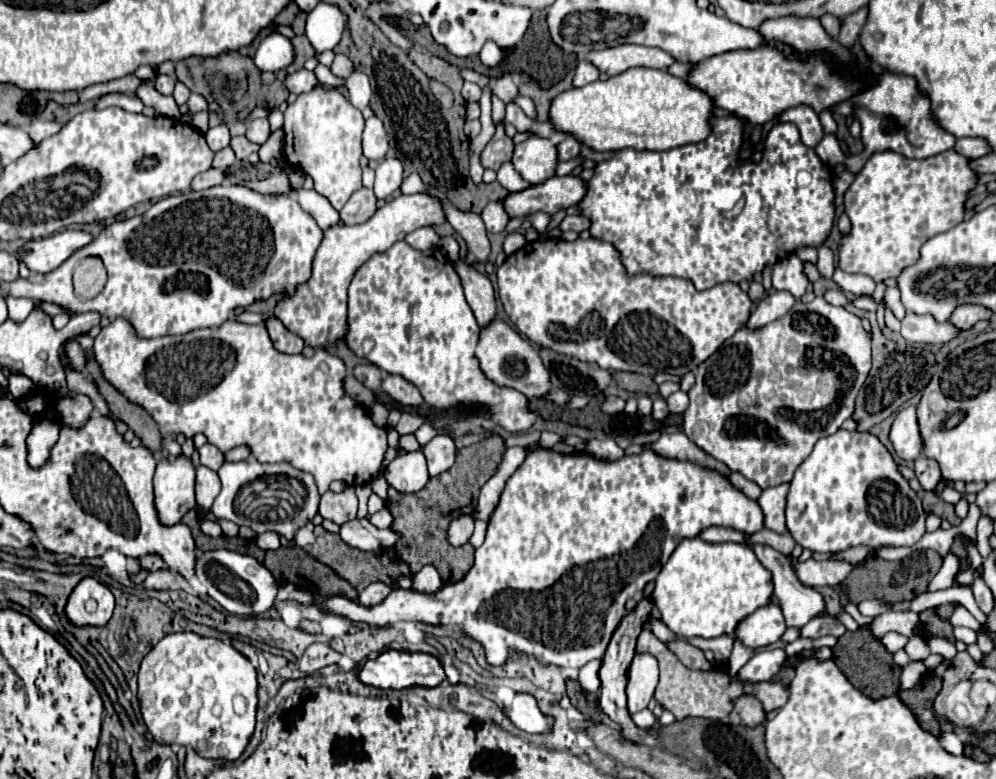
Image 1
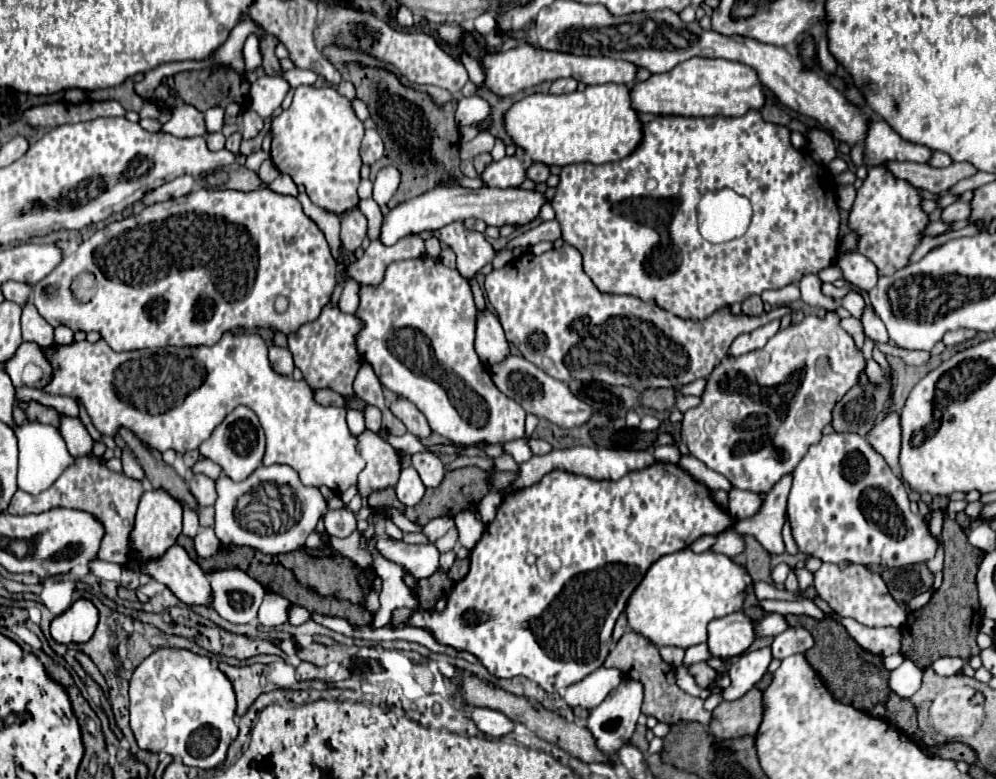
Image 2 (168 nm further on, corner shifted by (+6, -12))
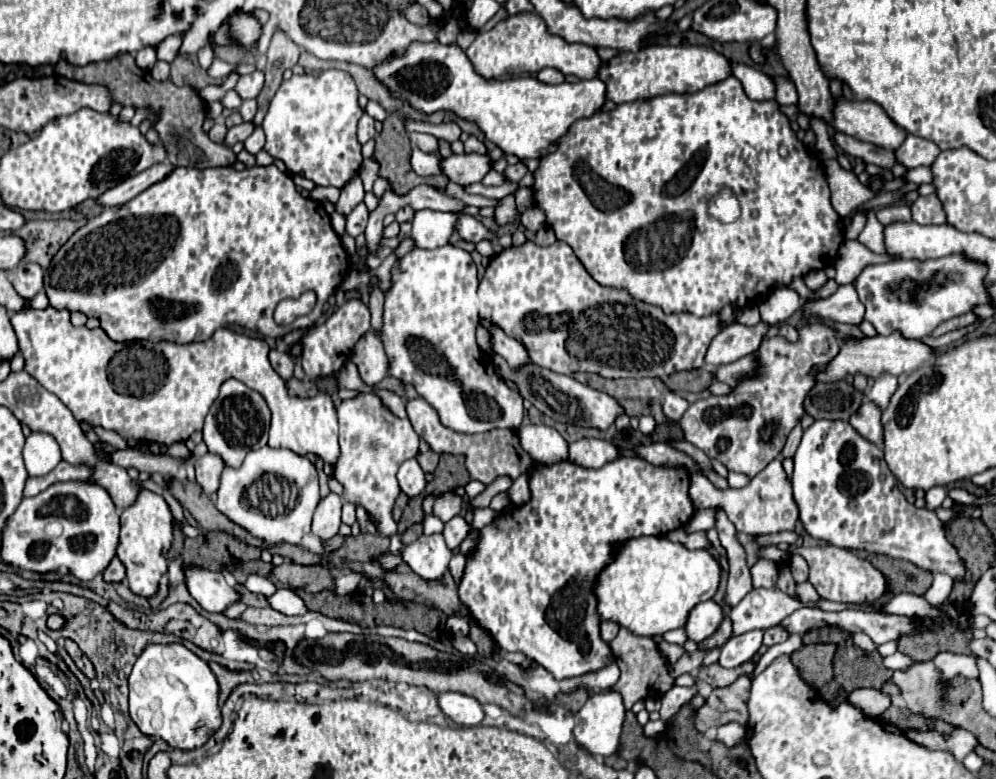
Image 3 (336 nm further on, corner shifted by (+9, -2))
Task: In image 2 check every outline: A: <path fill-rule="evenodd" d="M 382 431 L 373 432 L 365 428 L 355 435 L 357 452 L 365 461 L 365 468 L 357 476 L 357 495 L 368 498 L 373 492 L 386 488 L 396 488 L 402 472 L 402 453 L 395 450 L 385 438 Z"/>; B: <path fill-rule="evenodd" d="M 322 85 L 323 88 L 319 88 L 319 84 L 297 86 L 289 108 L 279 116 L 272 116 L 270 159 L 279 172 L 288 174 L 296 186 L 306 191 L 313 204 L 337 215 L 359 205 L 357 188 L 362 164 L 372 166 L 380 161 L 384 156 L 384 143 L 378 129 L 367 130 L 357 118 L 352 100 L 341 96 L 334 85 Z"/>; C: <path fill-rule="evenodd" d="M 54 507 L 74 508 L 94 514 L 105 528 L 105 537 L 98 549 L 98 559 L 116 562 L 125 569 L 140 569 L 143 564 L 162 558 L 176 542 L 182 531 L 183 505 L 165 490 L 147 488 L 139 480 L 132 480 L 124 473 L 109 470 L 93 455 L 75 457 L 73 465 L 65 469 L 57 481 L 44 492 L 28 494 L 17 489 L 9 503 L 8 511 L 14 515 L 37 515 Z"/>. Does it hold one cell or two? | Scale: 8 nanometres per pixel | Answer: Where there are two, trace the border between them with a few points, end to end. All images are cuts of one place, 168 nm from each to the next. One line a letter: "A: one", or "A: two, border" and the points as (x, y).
A: one
B: two, border (365, 128), (359, 147), (362, 163)
C: two, border (146, 489), (140, 496), (137, 504), (133, 525), (128, 533), (126, 561), (122, 565)

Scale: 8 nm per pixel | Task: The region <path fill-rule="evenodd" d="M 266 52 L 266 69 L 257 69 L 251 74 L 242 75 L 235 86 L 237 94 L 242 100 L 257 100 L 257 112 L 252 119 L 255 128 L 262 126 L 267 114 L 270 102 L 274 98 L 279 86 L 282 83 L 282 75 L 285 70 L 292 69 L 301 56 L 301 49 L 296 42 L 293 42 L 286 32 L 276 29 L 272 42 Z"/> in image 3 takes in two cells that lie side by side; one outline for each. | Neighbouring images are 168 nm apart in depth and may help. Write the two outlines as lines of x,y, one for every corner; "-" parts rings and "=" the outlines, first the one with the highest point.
276,29
272,37
272,42
266,52
267,62
264,69
265,86
257,100
257,112
252,119
255,128
262,126
262,122
267,114
270,102
274,98
279,86
282,83
282,75
285,70
292,69
301,56
301,49
296,42
293,42
286,32
=
257,69
251,74
242,75
235,86
237,94
239,94
242,100
256,99
261,94
262,89
265,86
265,74
264,71

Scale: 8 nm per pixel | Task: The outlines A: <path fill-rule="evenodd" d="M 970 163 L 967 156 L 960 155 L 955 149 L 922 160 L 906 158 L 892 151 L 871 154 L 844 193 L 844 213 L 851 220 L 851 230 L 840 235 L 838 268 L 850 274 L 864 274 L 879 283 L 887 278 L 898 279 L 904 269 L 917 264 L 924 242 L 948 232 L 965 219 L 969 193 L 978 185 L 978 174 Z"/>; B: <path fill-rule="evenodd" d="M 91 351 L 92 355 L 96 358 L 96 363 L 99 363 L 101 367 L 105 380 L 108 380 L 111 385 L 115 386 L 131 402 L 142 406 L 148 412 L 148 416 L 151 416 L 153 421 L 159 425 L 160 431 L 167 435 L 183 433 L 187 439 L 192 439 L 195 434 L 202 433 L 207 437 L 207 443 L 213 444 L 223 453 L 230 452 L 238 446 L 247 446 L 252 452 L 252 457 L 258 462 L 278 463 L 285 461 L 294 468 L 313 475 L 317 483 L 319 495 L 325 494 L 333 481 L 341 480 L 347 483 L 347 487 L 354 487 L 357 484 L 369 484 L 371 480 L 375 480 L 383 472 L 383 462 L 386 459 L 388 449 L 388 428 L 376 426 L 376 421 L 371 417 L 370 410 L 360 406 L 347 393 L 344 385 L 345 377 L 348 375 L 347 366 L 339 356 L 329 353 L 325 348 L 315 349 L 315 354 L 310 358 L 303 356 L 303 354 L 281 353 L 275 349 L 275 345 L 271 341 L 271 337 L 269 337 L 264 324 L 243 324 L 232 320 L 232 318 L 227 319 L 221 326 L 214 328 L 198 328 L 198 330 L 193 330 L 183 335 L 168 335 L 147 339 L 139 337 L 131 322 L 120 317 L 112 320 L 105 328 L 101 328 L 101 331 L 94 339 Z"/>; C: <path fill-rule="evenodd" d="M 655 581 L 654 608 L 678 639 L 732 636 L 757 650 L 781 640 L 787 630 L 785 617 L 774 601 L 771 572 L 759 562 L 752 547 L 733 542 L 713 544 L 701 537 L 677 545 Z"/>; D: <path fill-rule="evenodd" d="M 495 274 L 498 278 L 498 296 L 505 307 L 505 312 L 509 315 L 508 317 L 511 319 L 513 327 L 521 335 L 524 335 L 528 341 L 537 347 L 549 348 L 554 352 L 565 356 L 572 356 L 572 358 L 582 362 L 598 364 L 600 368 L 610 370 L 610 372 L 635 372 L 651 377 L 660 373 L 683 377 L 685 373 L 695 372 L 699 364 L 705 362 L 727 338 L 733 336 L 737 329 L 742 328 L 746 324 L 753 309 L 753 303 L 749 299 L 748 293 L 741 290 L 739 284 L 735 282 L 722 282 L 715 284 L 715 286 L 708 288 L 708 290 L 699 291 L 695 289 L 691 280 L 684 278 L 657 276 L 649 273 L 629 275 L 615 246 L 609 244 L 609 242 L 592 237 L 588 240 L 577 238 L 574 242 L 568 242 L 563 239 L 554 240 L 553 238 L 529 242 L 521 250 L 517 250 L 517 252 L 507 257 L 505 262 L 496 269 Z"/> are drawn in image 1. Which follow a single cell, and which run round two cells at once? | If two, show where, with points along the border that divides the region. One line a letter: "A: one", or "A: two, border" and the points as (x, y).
A: one
B: one
C: two, border (774, 601), (755, 609), (747, 615), (736, 627), (735, 637)
D: one

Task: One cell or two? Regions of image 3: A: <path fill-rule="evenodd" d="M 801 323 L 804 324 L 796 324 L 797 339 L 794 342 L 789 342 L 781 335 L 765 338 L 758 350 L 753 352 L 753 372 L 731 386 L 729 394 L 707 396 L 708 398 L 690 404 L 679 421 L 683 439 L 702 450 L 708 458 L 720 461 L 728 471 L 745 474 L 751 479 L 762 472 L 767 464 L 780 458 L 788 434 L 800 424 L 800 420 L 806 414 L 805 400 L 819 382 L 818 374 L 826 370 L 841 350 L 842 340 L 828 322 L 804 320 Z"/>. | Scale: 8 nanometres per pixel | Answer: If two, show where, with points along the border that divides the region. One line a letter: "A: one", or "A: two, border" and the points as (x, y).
A: one

